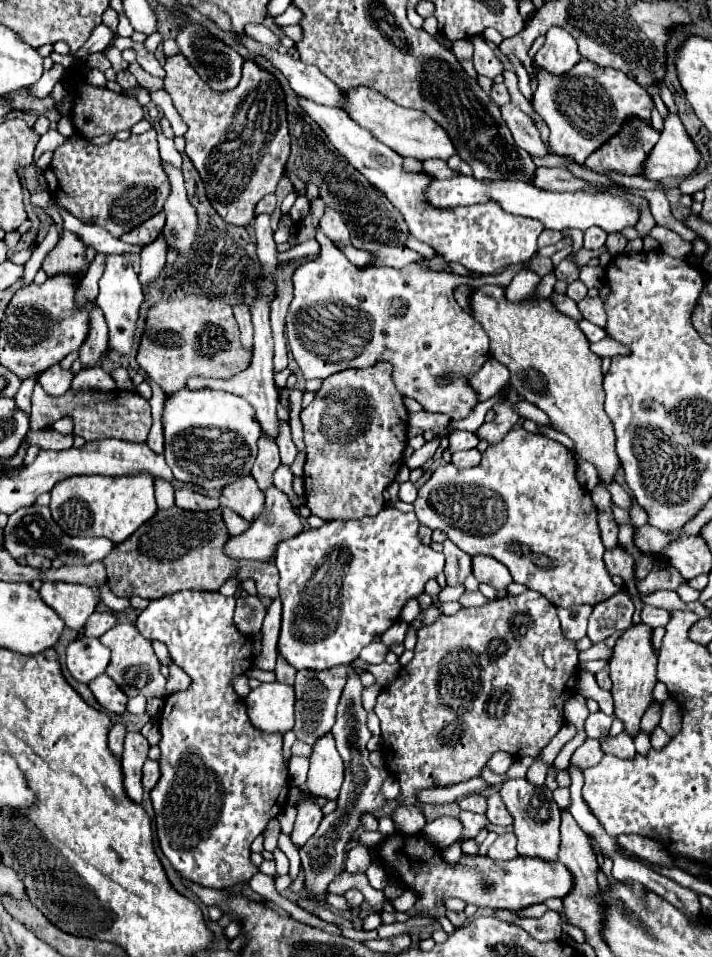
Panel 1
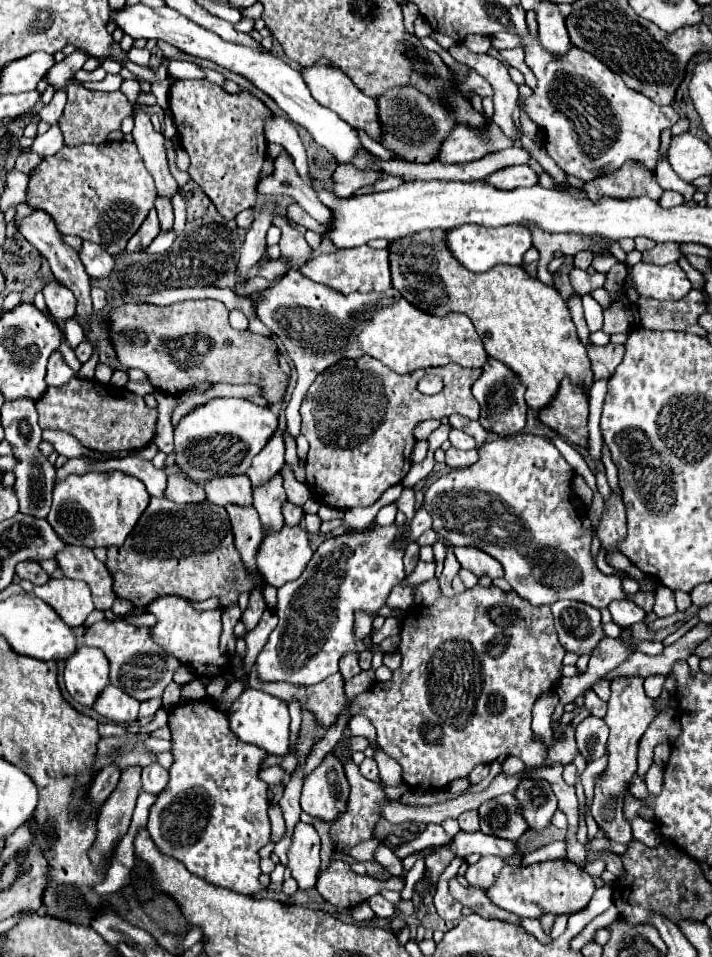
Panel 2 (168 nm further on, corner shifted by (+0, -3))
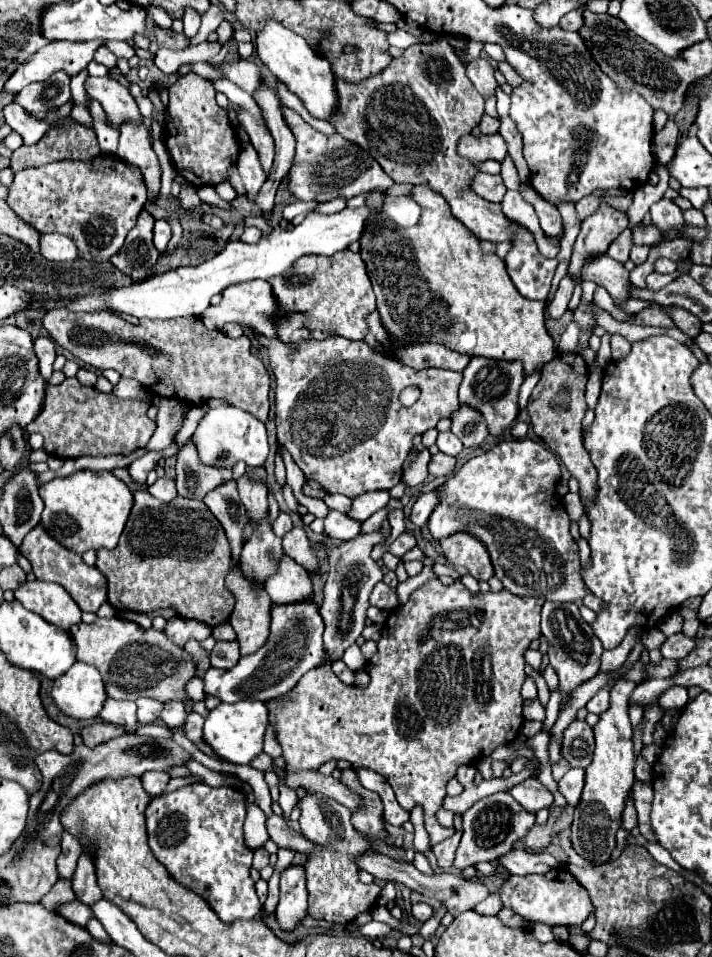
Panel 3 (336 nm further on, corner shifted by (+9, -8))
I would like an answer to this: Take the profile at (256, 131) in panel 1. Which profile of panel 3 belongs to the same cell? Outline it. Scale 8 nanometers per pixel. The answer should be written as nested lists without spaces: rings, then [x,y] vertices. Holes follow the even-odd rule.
[[[189,72],[171,86],[171,116],[165,124],[165,144],[173,158],[177,174],[183,176],[195,188],[219,186],[229,180],[229,170],[237,166],[241,144],[235,136],[235,128],[227,116],[227,110],[215,102],[213,86]]]

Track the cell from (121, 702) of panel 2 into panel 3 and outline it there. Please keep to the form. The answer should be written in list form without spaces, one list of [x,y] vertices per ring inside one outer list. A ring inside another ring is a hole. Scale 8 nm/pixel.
[[[107,698],[99,718],[103,722],[115,724],[115,726],[123,726],[127,732],[135,732],[137,728],[137,718],[135,718],[135,702],[127,702],[127,700],[113,700]]]

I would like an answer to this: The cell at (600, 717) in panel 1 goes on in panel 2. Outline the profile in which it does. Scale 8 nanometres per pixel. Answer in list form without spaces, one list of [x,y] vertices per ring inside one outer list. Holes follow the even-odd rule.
[[[590,715],[576,727],[578,751],[582,753],[586,763],[600,759],[606,753],[606,739],[608,739],[608,725],[604,723],[604,719]]]

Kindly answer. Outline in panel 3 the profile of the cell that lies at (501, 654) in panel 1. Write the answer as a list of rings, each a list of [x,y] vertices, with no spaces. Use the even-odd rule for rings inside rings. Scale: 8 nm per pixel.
[[[437,579],[427,582],[425,586],[421,586],[419,590],[415,590],[409,600],[395,608],[391,612],[391,616],[387,618],[385,626],[383,626],[383,638],[377,642],[379,650],[377,654],[369,660],[369,668],[367,672],[371,674],[371,682],[367,688],[359,688],[359,686],[345,686],[335,672],[331,672],[331,664],[323,664],[311,672],[307,672],[307,676],[303,676],[303,680],[293,688],[293,692],[289,692],[287,696],[279,696],[279,700],[267,700],[265,706],[269,710],[269,718],[273,724],[273,732],[275,732],[275,740],[277,744],[283,748],[283,758],[285,758],[285,768],[291,772],[297,770],[317,770],[323,762],[327,760],[347,760],[351,762],[351,766],[367,766],[375,772],[379,772],[381,776],[385,776],[385,780],[391,784],[397,802],[405,810],[411,810],[415,804],[421,804],[427,812],[425,812],[425,829],[429,835],[431,848],[443,842],[445,838],[449,838],[455,830],[453,828],[443,828],[437,820],[435,820],[435,812],[439,810],[443,798],[445,798],[445,786],[451,778],[455,778],[457,768],[461,764],[471,764],[479,758],[487,758],[491,756],[491,752],[497,746],[505,746],[511,744],[515,740],[515,736],[519,734],[519,728],[523,724],[523,698],[521,698],[521,686],[527,678],[525,674],[525,650],[531,646],[533,640],[541,638],[541,628],[539,628],[539,620],[541,620],[541,608],[543,608],[543,600],[539,598],[521,598],[515,596],[511,592],[507,592],[505,588],[497,594],[493,592],[479,592],[473,594],[469,592],[461,582],[455,582],[451,586],[443,586]]]

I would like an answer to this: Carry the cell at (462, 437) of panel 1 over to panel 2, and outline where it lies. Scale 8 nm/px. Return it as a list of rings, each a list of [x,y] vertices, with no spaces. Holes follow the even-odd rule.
[[[450,429],[448,439],[450,439],[452,447],[456,447],[456,449],[474,449],[476,447],[474,437],[470,437],[468,433],[464,433],[460,429]]]

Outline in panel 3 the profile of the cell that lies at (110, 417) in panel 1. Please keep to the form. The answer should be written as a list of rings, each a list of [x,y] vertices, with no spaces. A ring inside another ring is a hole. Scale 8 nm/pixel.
[[[65,378],[57,386],[47,386],[45,400],[39,416],[27,424],[25,432],[39,432],[45,438],[43,450],[49,456],[79,458],[79,456],[109,456],[129,454],[135,448],[143,448],[155,422],[147,418],[149,402],[121,400],[115,394],[103,394],[97,388],[79,384],[77,378]]]

